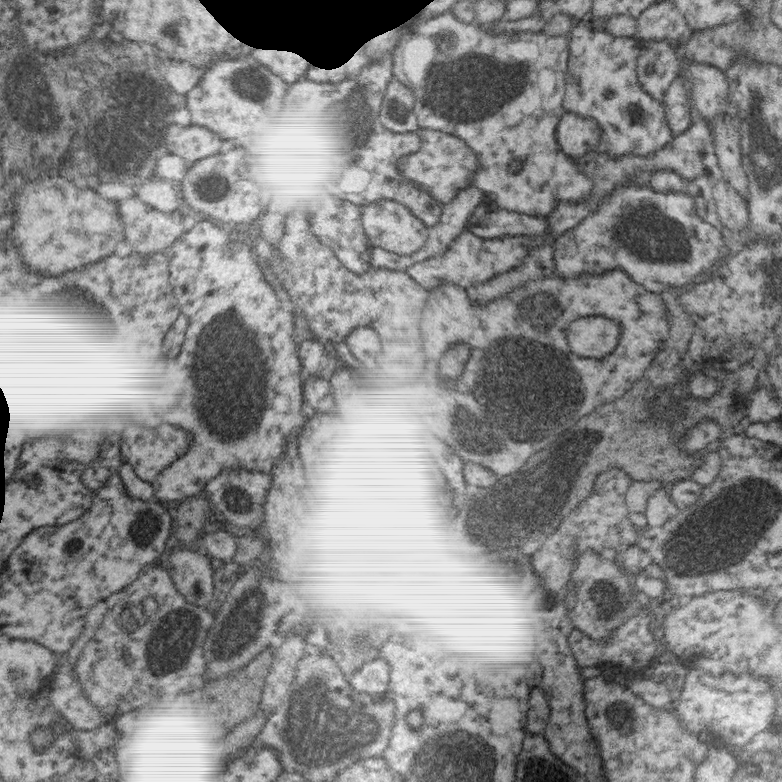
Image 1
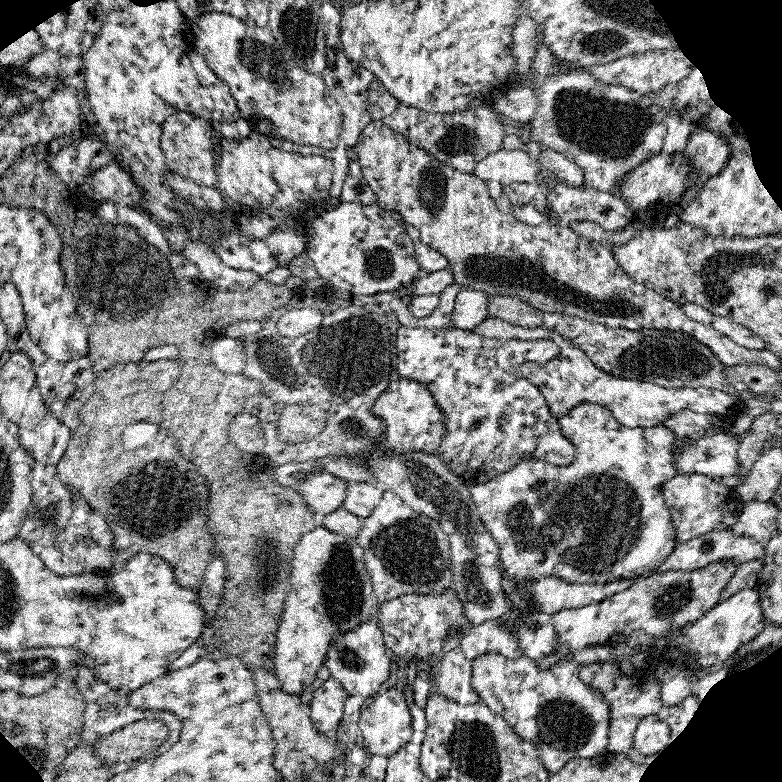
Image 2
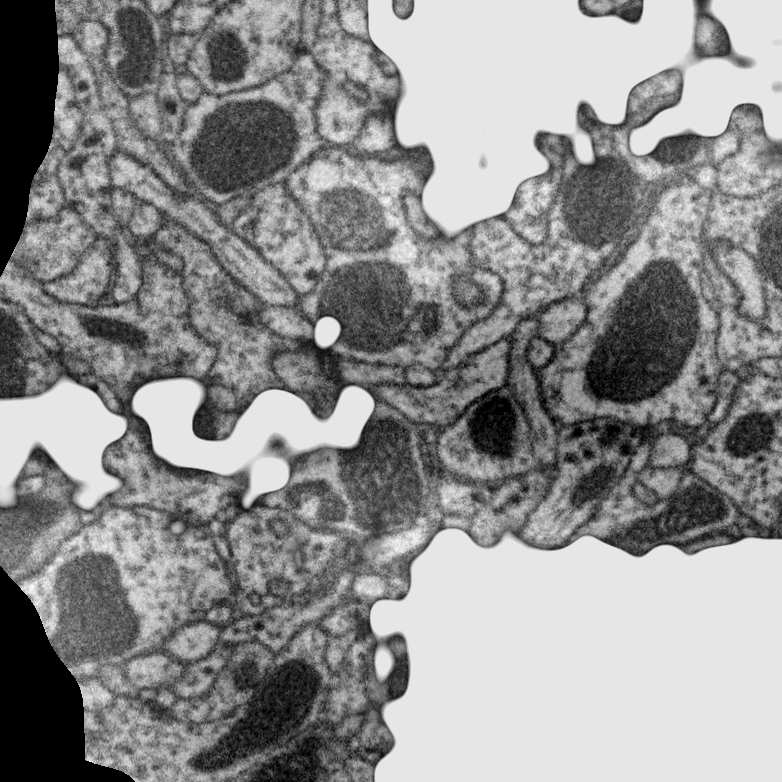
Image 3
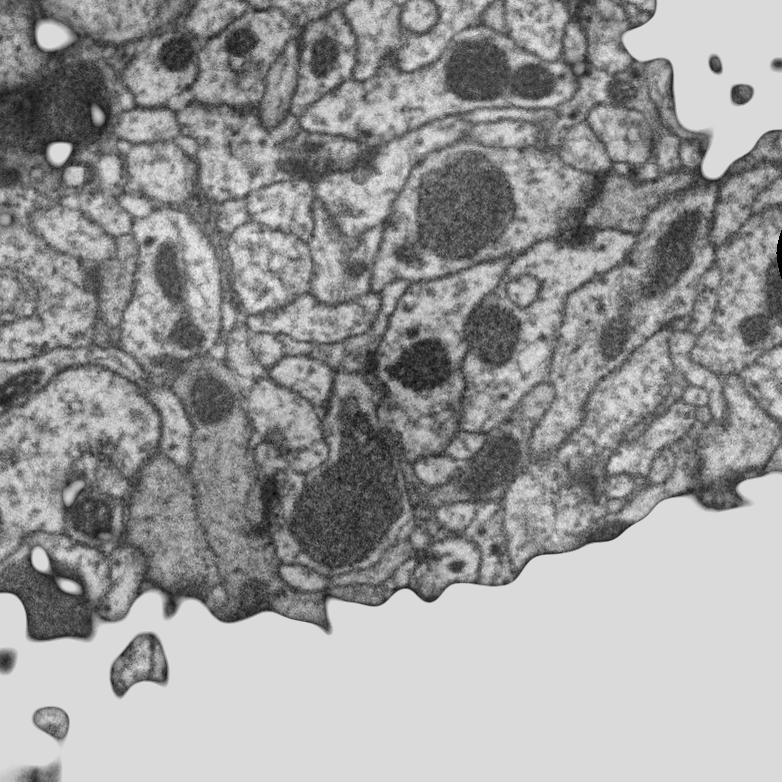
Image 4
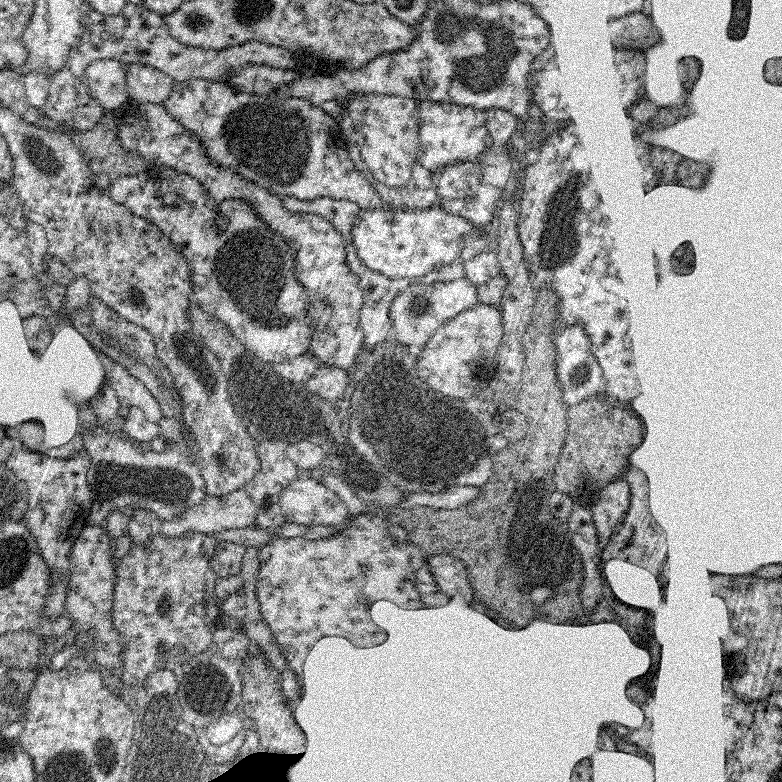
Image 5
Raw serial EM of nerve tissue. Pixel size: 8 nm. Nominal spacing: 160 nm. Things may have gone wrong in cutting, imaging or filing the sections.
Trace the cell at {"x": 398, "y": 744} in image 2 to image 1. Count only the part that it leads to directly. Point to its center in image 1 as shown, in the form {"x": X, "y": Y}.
{"x": 231, "y": 188}

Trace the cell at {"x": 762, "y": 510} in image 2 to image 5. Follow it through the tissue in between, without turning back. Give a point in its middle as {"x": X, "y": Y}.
{"x": 297, "y": 6}

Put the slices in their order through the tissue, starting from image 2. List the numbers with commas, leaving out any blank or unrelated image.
2, 4, 5, 1, 3

